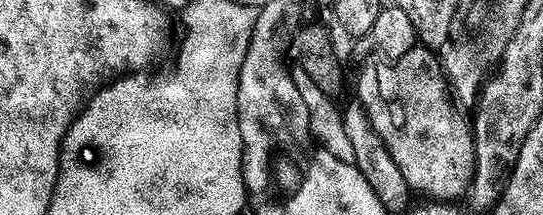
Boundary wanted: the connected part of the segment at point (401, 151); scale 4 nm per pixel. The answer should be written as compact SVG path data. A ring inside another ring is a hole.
M426 47L410 49L405 55L394 59L367 61L359 69L359 93L357 99L369 115L377 135L389 147L393 163L401 167L408 186L415 189L435 189L434 196L439 199L459 199L470 190L475 174L475 134L472 126L451 106L447 98L449 82L443 71L442 60Z

